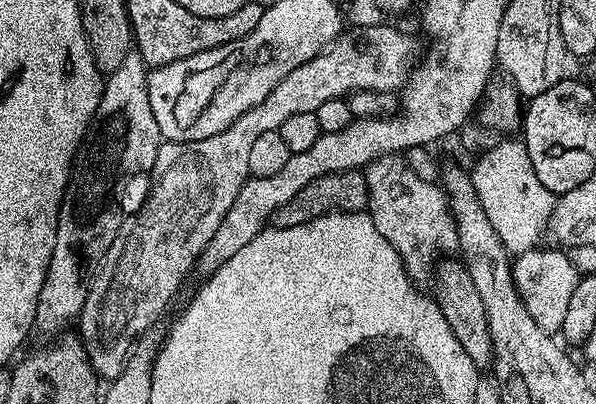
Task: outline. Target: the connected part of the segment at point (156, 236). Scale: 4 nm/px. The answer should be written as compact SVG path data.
M380 23L371 28L360 28L359 49L355 41L348 35L340 36L331 42L323 52L318 53L309 63L301 63L257 107L245 111L225 131L213 135L209 139L196 141L164 140L157 151L155 166L149 170L151 190L143 201L143 206L124 220L119 226L117 235L97 266L97 272L87 287L87 298L77 318L77 336L82 341L87 358L100 378L110 379L121 375L127 357L135 348L136 341L152 328L151 325L167 309L167 304L175 297L175 292L183 285L187 272L196 268L203 256L203 248L211 242L217 227L221 227L221 219L225 219L225 211L233 207L233 199L237 199L237 191L249 179L249 154L253 142L265 131L279 131L281 123L292 115L315 113L321 103L329 103L329 99L346 98L357 91L381 91L395 93L402 90L408 77L413 72L415 57L415 41L407 33L394 29L388 23Z

